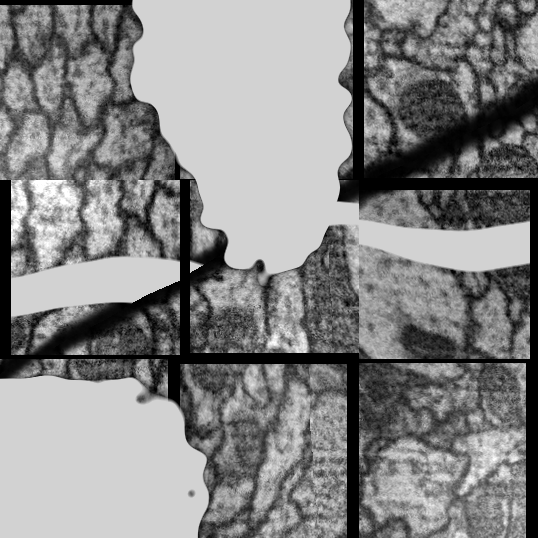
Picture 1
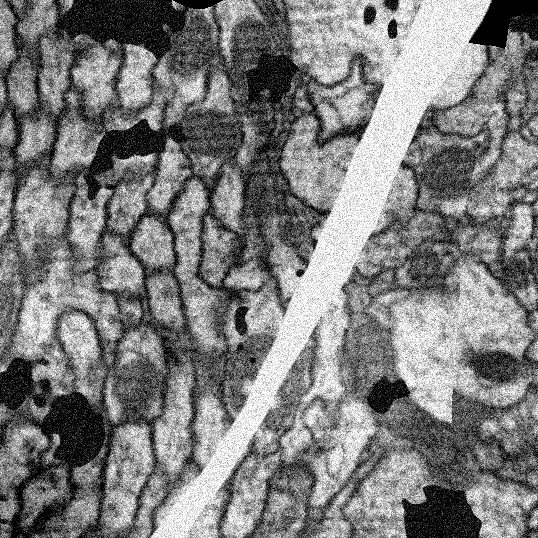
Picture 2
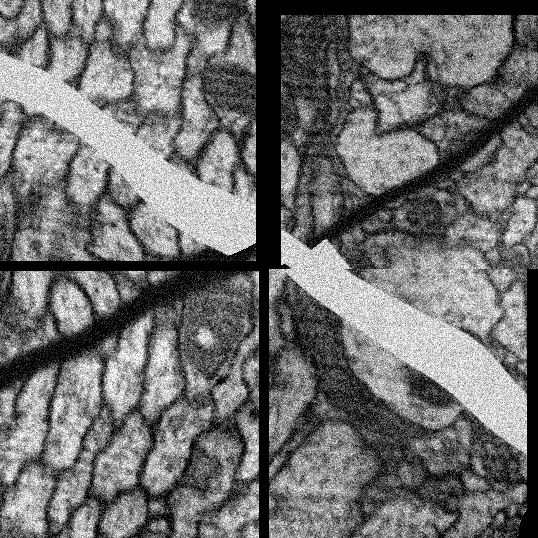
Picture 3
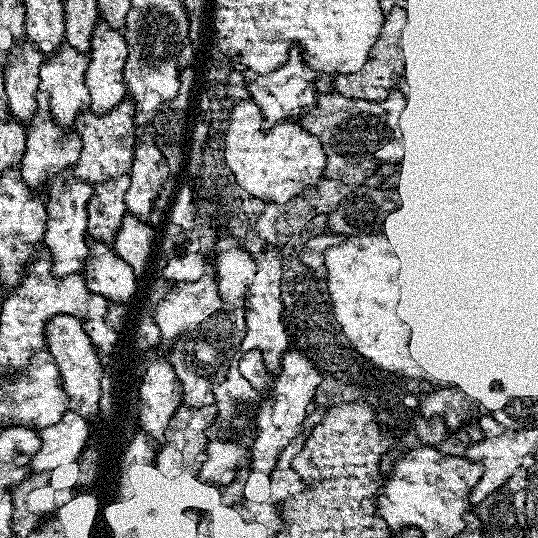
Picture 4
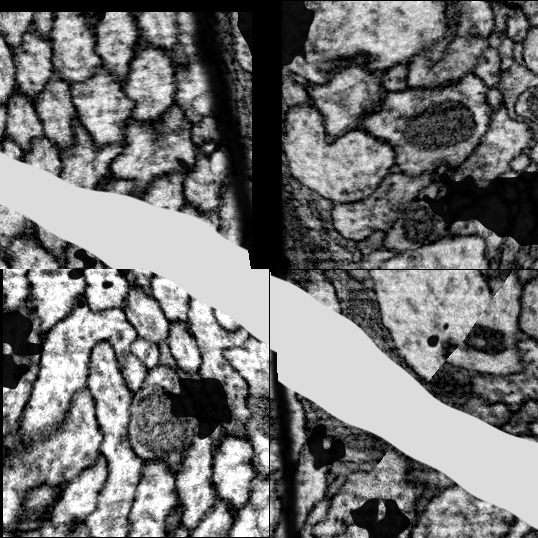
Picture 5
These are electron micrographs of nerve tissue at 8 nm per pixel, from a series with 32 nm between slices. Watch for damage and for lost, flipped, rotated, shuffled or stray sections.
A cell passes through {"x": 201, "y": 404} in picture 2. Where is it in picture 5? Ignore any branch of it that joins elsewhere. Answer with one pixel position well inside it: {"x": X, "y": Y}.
{"x": 234, "y": 472}

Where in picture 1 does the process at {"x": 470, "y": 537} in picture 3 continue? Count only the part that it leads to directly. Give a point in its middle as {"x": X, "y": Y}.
{"x": 487, "y": 448}

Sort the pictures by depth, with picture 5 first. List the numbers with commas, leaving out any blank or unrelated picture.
5, 1, 4, 2, 3

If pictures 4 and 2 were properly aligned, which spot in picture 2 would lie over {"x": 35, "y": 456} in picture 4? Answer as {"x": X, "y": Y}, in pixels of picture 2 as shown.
{"x": 42, "y": 454}

